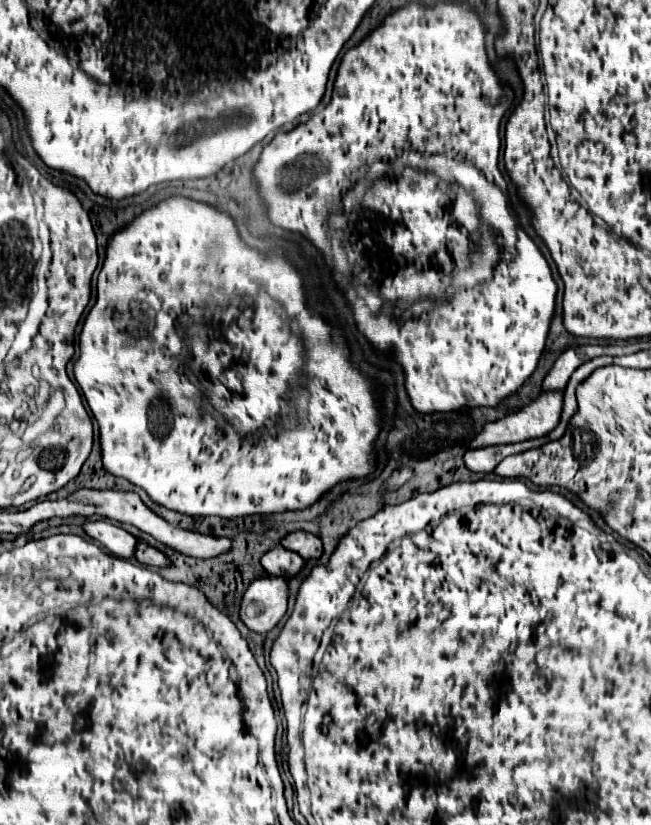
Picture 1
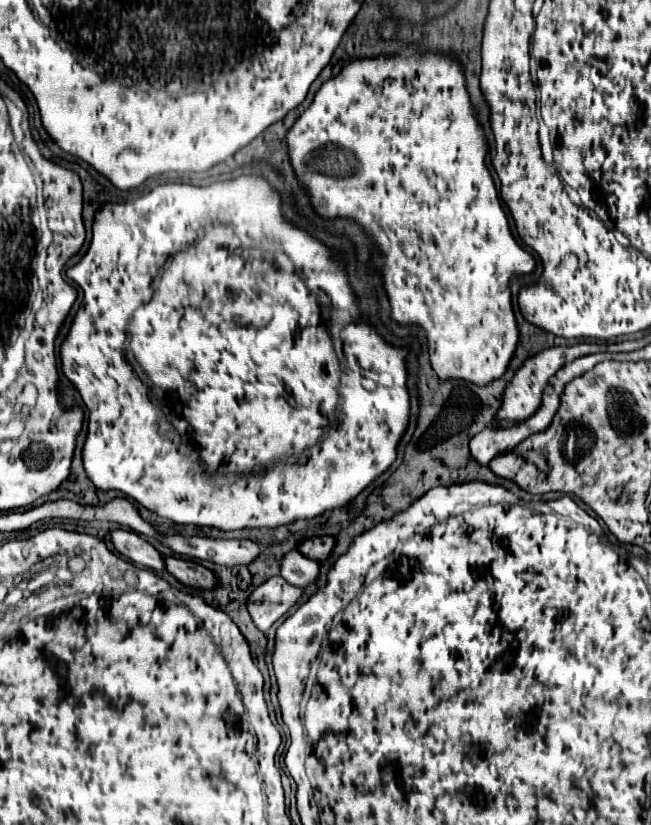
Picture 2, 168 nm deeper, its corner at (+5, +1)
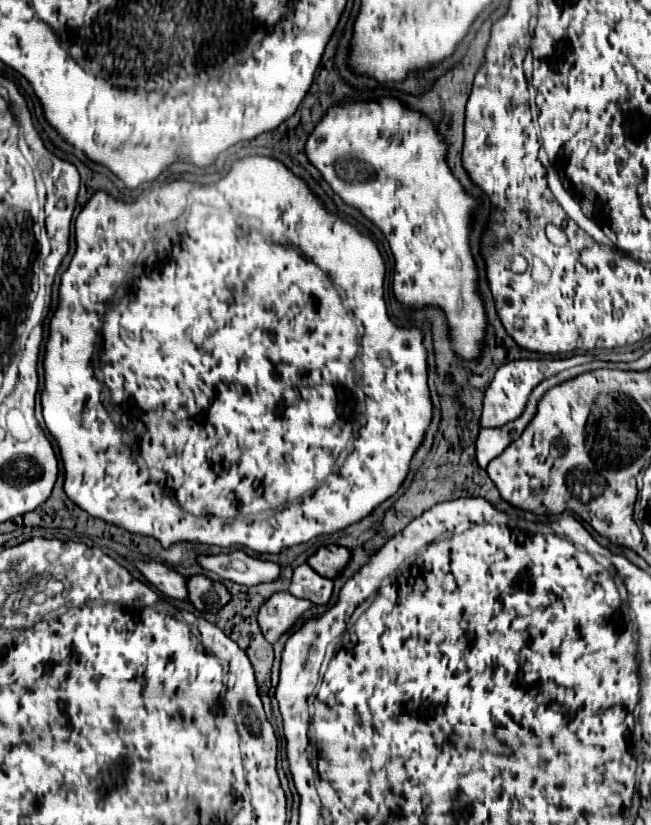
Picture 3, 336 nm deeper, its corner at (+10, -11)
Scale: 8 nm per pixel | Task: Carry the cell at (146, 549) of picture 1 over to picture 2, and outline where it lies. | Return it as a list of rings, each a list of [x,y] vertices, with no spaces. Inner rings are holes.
[[[165,557],[165,563],[167,563],[167,571],[187,587],[201,591],[211,591],[217,587],[217,575],[211,569],[199,565],[197,561]]]

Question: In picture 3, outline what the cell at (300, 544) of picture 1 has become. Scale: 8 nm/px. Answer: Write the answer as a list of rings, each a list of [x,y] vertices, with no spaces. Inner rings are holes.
[[[328,545],[328,547],[322,547],[318,549],[310,559],[308,559],[308,565],[320,573],[322,577],[336,577],[336,573],[340,573],[344,569],[344,565],[348,563],[350,559],[350,551],[344,549],[344,547],[338,547],[338,545]]]

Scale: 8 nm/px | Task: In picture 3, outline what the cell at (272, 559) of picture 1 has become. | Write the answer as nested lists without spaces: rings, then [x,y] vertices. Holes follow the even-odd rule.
[[[298,565],[292,573],[288,591],[298,599],[308,599],[316,605],[324,605],[332,595],[332,579],[314,573],[314,569],[308,565]]]

